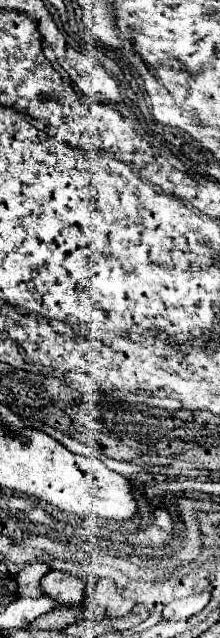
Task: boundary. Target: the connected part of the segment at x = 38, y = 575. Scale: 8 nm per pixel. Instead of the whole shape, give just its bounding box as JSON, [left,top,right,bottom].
[17,562,49,596]

